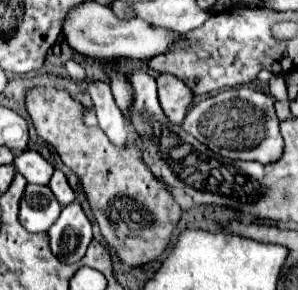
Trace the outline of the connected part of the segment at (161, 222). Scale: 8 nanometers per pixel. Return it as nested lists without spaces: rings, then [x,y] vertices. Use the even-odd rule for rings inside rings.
[[[38,86],[26,92],[26,110],[42,140],[46,140],[60,160],[80,178],[84,194],[92,206],[104,242],[114,250],[114,256],[126,266],[144,266],[164,254],[172,232],[182,216],[174,196],[160,184],[142,160],[142,152],[132,144],[124,154],[116,150],[100,128],[88,128],[80,120],[80,110],[86,110],[68,92]]]

